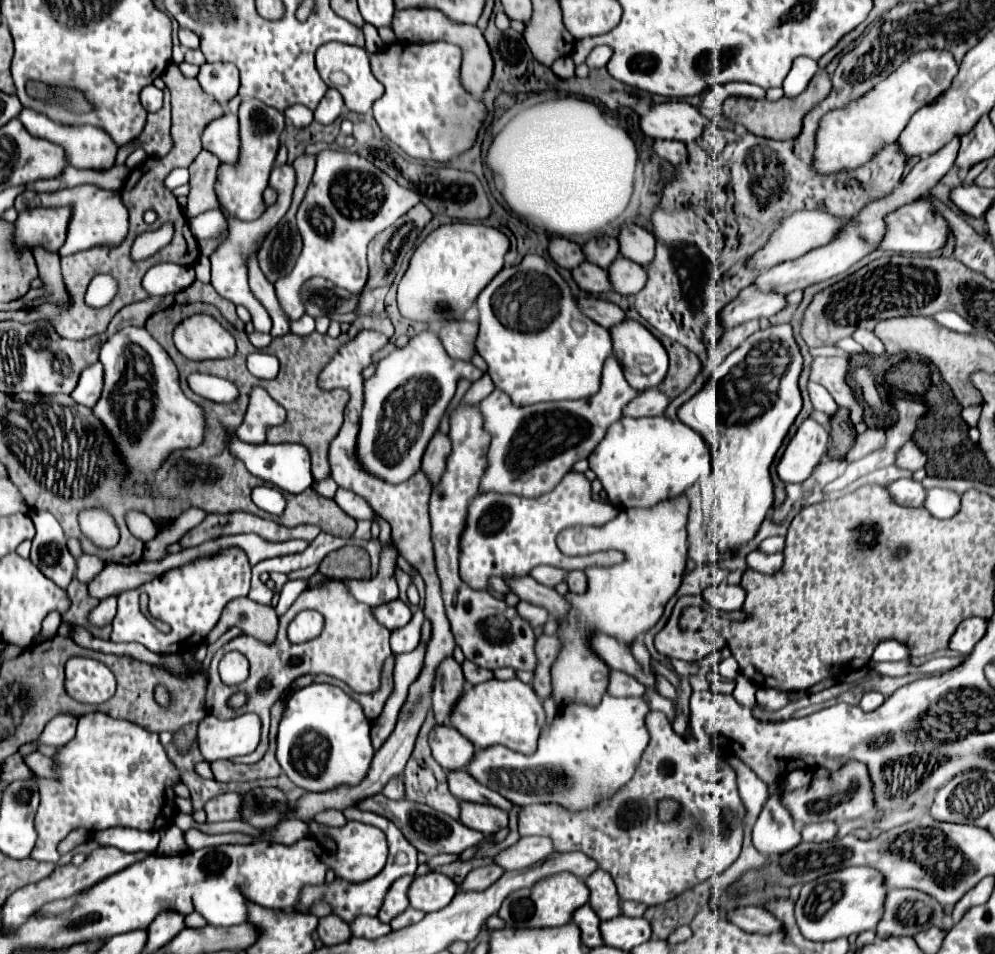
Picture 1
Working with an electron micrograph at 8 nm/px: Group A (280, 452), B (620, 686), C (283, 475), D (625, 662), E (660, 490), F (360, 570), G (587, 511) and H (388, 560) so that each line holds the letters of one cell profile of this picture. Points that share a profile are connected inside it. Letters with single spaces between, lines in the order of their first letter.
A C
B
D
E
F
G
H

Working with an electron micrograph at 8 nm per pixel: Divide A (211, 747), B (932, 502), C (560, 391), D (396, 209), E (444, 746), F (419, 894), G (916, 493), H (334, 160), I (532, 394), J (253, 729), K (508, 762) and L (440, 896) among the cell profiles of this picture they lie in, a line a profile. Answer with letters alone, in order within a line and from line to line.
A J
B
C I
D H
E
F L
G
K

